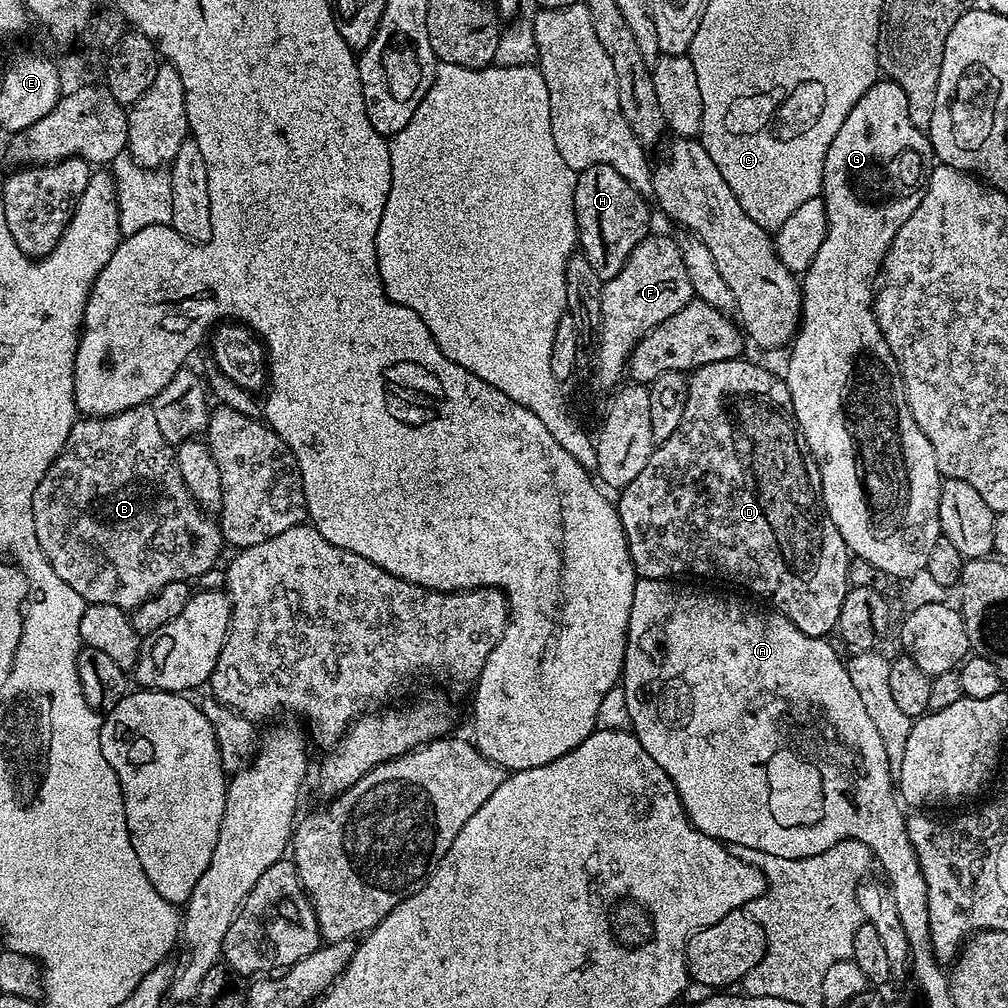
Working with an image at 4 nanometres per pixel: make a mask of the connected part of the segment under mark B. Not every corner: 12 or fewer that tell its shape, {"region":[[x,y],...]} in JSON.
{"region":[[148,404],[77,419],[34,490],[38,546],[85,605],[131,610],[214,567],[168,513]]}

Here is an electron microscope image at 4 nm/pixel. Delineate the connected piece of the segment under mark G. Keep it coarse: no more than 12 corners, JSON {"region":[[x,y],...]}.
{"region":[[877,79],[826,150],[788,373],[824,509],[893,578],[942,477],[874,285],[930,145]]}

